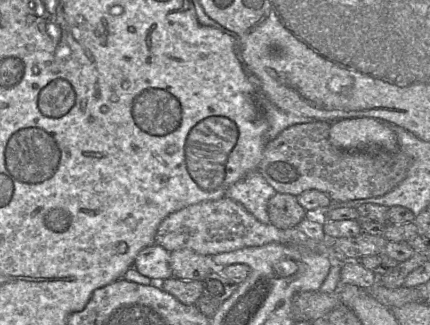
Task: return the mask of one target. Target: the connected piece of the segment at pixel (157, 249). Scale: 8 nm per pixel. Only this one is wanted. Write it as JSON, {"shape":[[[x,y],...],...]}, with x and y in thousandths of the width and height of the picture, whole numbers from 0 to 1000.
{"shape":[[[370,754],[335,763],[319,785],[309,822],[360,871],[402,852],[395,778]]]}

